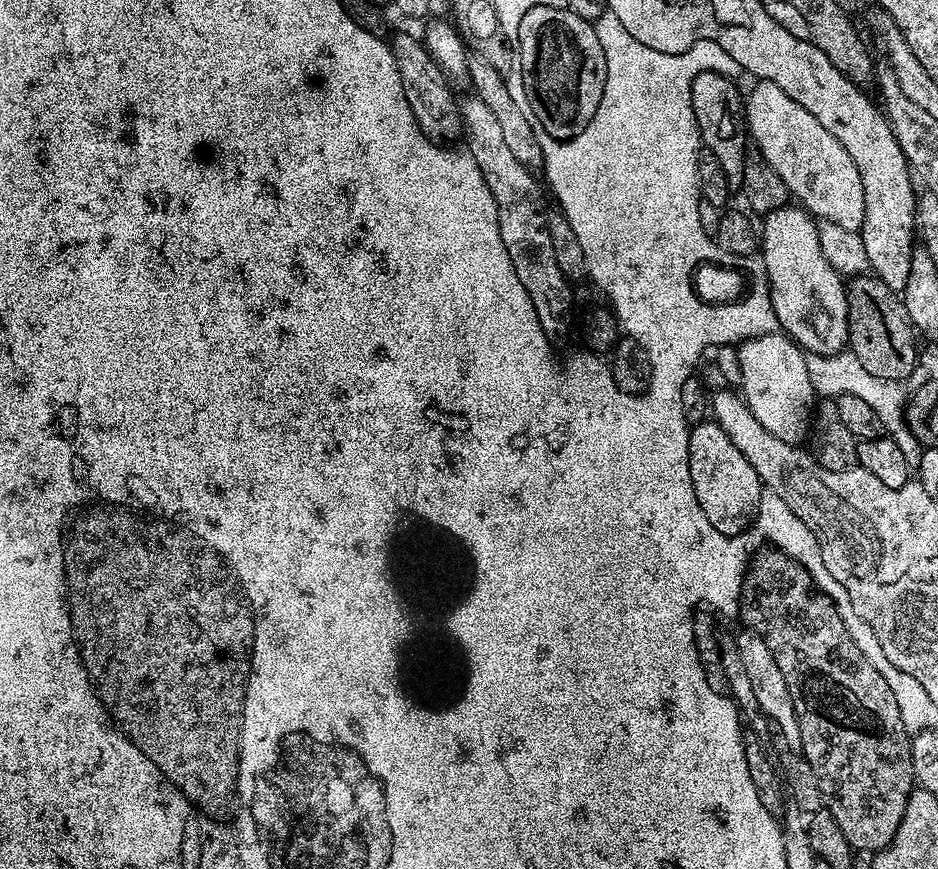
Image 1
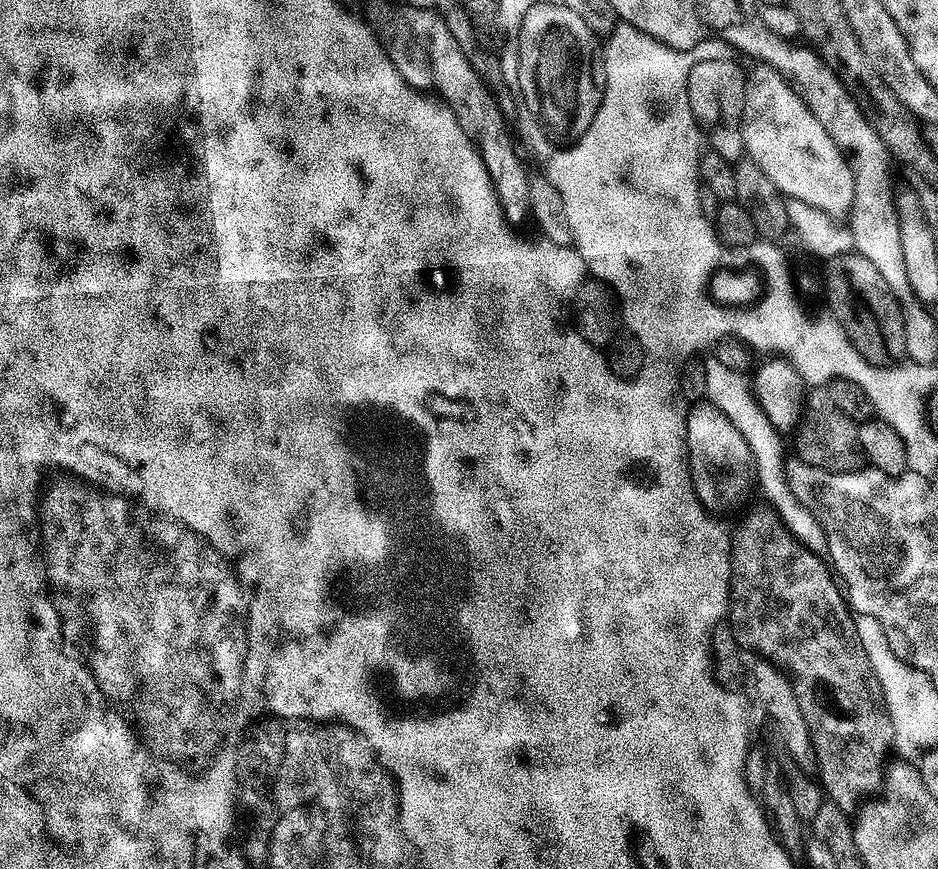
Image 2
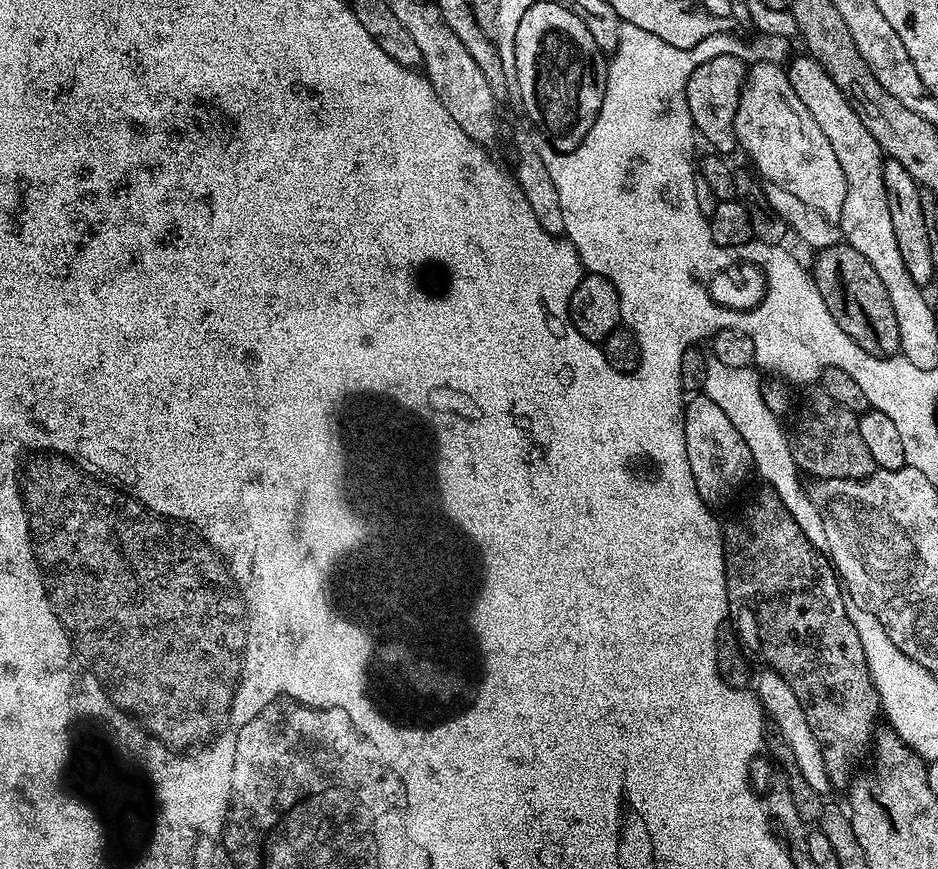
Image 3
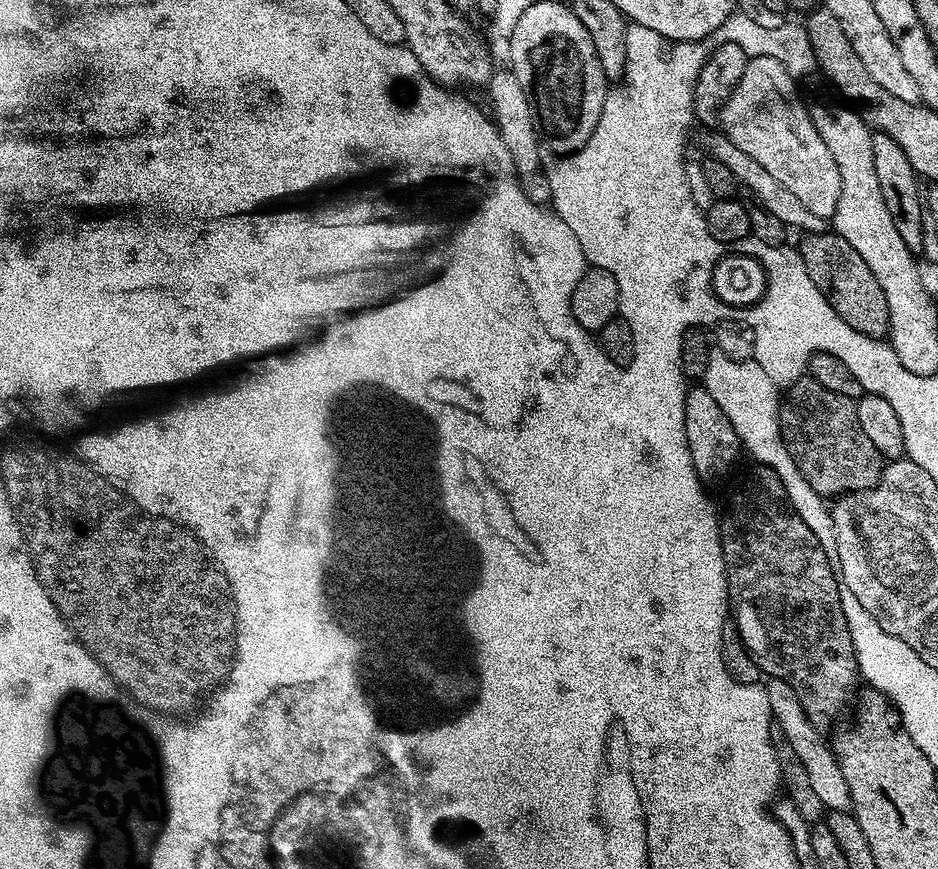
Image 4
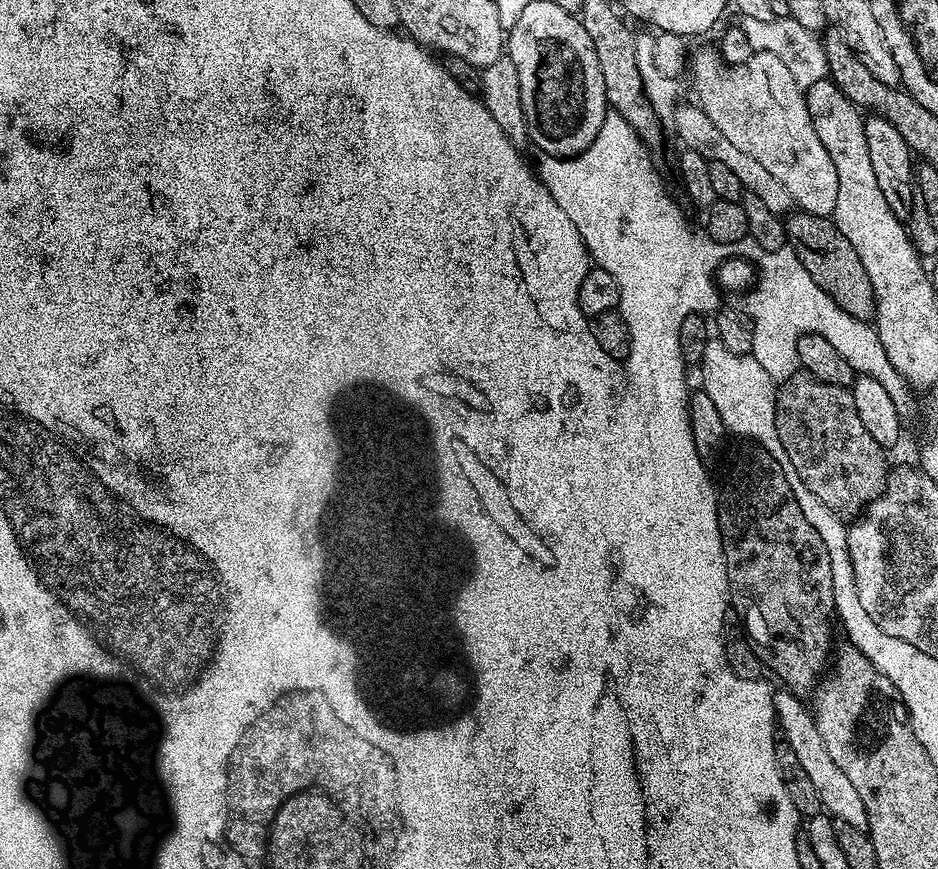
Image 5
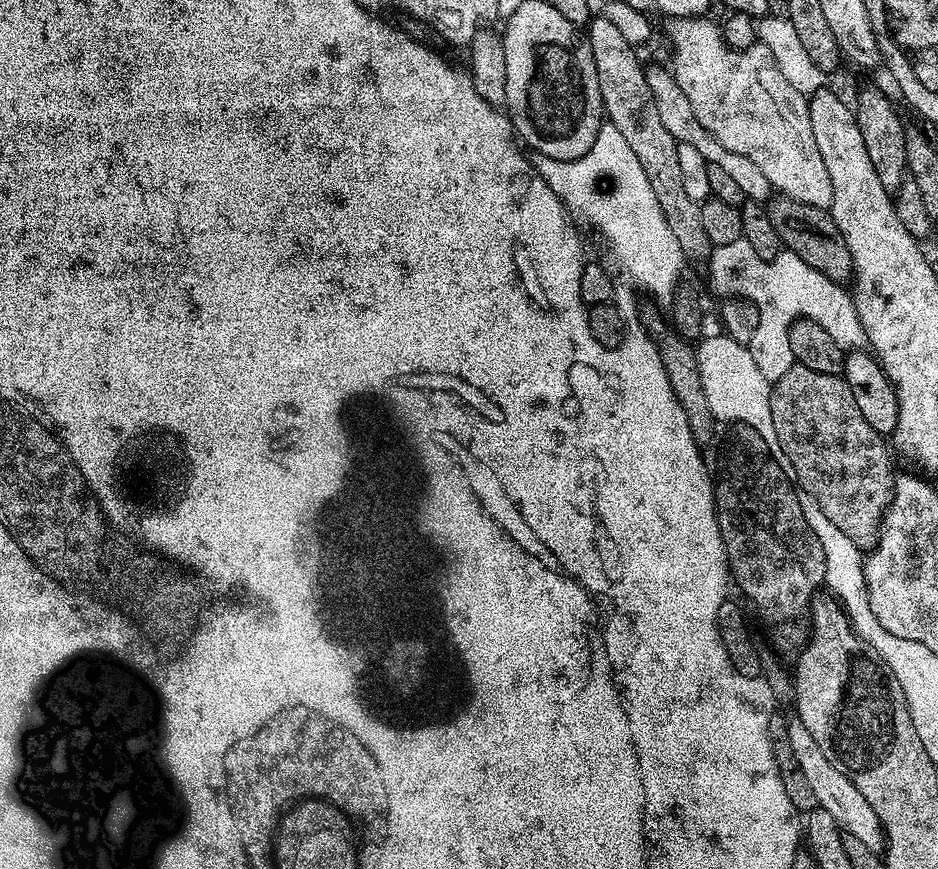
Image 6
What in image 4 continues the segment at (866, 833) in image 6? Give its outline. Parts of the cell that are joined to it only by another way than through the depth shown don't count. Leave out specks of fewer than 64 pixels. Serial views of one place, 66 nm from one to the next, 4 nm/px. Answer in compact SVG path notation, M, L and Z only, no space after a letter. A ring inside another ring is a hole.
M769 679L766 687L770 698L770 710L775 727L790 742L790 750L802 762L802 770L806 770L806 778L810 778L810 786L818 799L823 802L828 812L846 812L851 809L852 799L850 798L850 786L846 786L846 778L842 775L842 766L836 760L836 753L832 745L826 739L821 729L815 728L806 718L806 710L802 710L802 702L798 702L798 694L786 686L786 682Z

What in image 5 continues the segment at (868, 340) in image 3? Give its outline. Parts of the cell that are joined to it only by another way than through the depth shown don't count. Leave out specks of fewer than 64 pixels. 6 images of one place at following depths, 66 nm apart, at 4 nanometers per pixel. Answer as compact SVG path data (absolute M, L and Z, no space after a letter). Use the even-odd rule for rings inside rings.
M803 210L793 211L784 220L784 229L788 235L787 247L795 252L802 266L806 266L806 274L810 274L810 278L814 278L846 314L871 321L876 315L876 295L870 286L866 266L862 266L862 258L858 258L858 250L854 250L850 238L846 238L829 217L815 216Z

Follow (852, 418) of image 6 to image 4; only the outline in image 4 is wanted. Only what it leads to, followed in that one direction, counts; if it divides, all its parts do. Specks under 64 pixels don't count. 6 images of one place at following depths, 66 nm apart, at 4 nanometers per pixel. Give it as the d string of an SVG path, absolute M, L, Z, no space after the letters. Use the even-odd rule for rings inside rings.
M801 378L783 393L780 428L790 458L820 497L839 498L846 492L873 488L879 482L886 461L862 431L856 401L818 386L816 380Z

